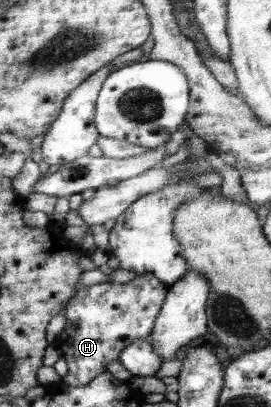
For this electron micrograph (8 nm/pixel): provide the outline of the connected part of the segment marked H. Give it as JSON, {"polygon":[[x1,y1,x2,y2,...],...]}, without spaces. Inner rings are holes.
{"polygon":[[138,274,134,280,122,284,102,282,79,288,75,297,64,306,65,327,53,341,53,346,68,364,63,383,84,387,100,372,108,370,108,363,118,360,124,346,139,339,148,340,167,288,152,274]]}

